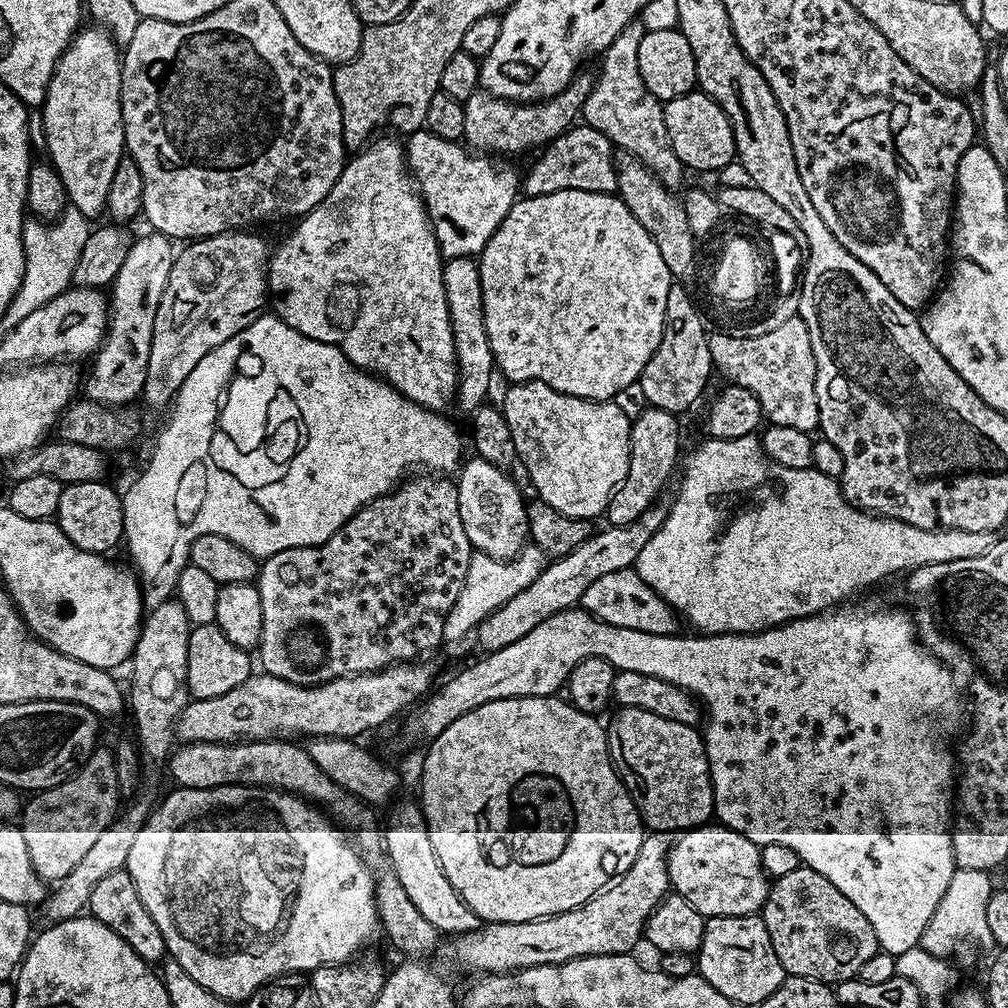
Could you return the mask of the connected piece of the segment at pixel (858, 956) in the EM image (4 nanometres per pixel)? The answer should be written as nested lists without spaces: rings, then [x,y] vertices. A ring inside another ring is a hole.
[[[801,866],[790,870],[790,874],[782,874],[771,881],[762,909],[762,919],[770,934],[770,942],[774,942],[774,954],[778,954],[778,962],[782,962],[785,973],[790,976],[825,982],[850,980],[859,977],[866,961],[881,951],[874,926],[866,922],[866,914],[862,914],[862,910],[858,910],[858,906],[854,906],[854,902],[850,902],[842,890],[838,890],[812,868]]]

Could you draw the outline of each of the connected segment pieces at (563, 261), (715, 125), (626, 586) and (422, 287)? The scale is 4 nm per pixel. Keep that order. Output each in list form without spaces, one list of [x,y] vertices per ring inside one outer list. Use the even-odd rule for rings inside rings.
[[[558,190],[554,194],[517,199],[506,218],[502,218],[502,226],[494,230],[490,242],[486,242],[486,246],[480,251],[478,263],[482,278],[482,310],[486,318],[486,338],[490,338],[490,350],[496,359],[496,367],[500,368],[512,384],[537,380],[574,398],[612,400],[619,392],[626,391],[631,384],[633,387],[639,381],[646,362],[650,362],[654,350],[658,350],[658,342],[662,342],[666,294],[670,294],[674,277],[666,262],[662,262],[662,254],[658,254],[658,246],[654,246],[654,238],[646,234],[642,222],[638,222],[638,218],[630,214],[619,195],[586,190]]]
[[[693,90],[663,105],[666,131],[669,134],[670,146],[681,160],[685,169],[696,172],[719,173],[721,168],[736,160],[736,143],[730,118],[705,92]]]
[[[635,567],[626,570],[614,570],[614,574],[605,574],[604,577],[598,578],[598,582],[592,583],[587,588],[586,594],[582,594],[580,604],[584,611],[602,622],[610,622],[610,626],[626,626],[626,630],[646,630],[646,634],[662,634],[663,636],[673,635],[677,631],[677,612],[650,586],[646,586],[646,582],[642,582],[642,578],[636,573]]]
[[[380,140],[369,143],[363,150],[357,151],[356,156],[345,163],[338,182],[304,216],[299,217],[296,229],[281,242],[275,245],[268,261],[268,286],[271,295],[280,296],[276,300],[275,315],[285,320],[294,330],[298,330],[306,338],[314,338],[318,342],[334,345],[354,366],[364,372],[371,372],[396,388],[406,398],[418,402],[418,406],[429,408],[432,412],[447,413],[447,408],[453,407],[456,399],[456,351],[454,350],[454,334],[450,326],[450,310],[446,306],[446,292],[442,286],[444,265],[434,234],[432,223],[428,220],[428,209],[420,199],[420,193],[408,171],[404,158],[404,144],[396,140]]]

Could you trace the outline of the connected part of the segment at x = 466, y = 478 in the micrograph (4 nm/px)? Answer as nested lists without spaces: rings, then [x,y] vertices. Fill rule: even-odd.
[[[479,458],[465,463],[459,469],[458,506],[462,514],[462,526],[466,526],[466,538],[470,538],[473,549],[481,556],[495,560],[512,560],[525,551],[528,535],[528,509],[526,496],[511,480],[503,468]]]

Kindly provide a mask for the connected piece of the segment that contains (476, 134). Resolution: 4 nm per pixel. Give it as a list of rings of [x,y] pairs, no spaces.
[[[578,74],[557,96],[531,104],[518,104],[515,100],[503,100],[486,91],[477,90],[470,94],[468,100],[463,101],[466,114],[463,143],[481,154],[524,152],[527,148],[543,149],[581,119],[583,104],[594,81],[591,75],[584,75]]]

